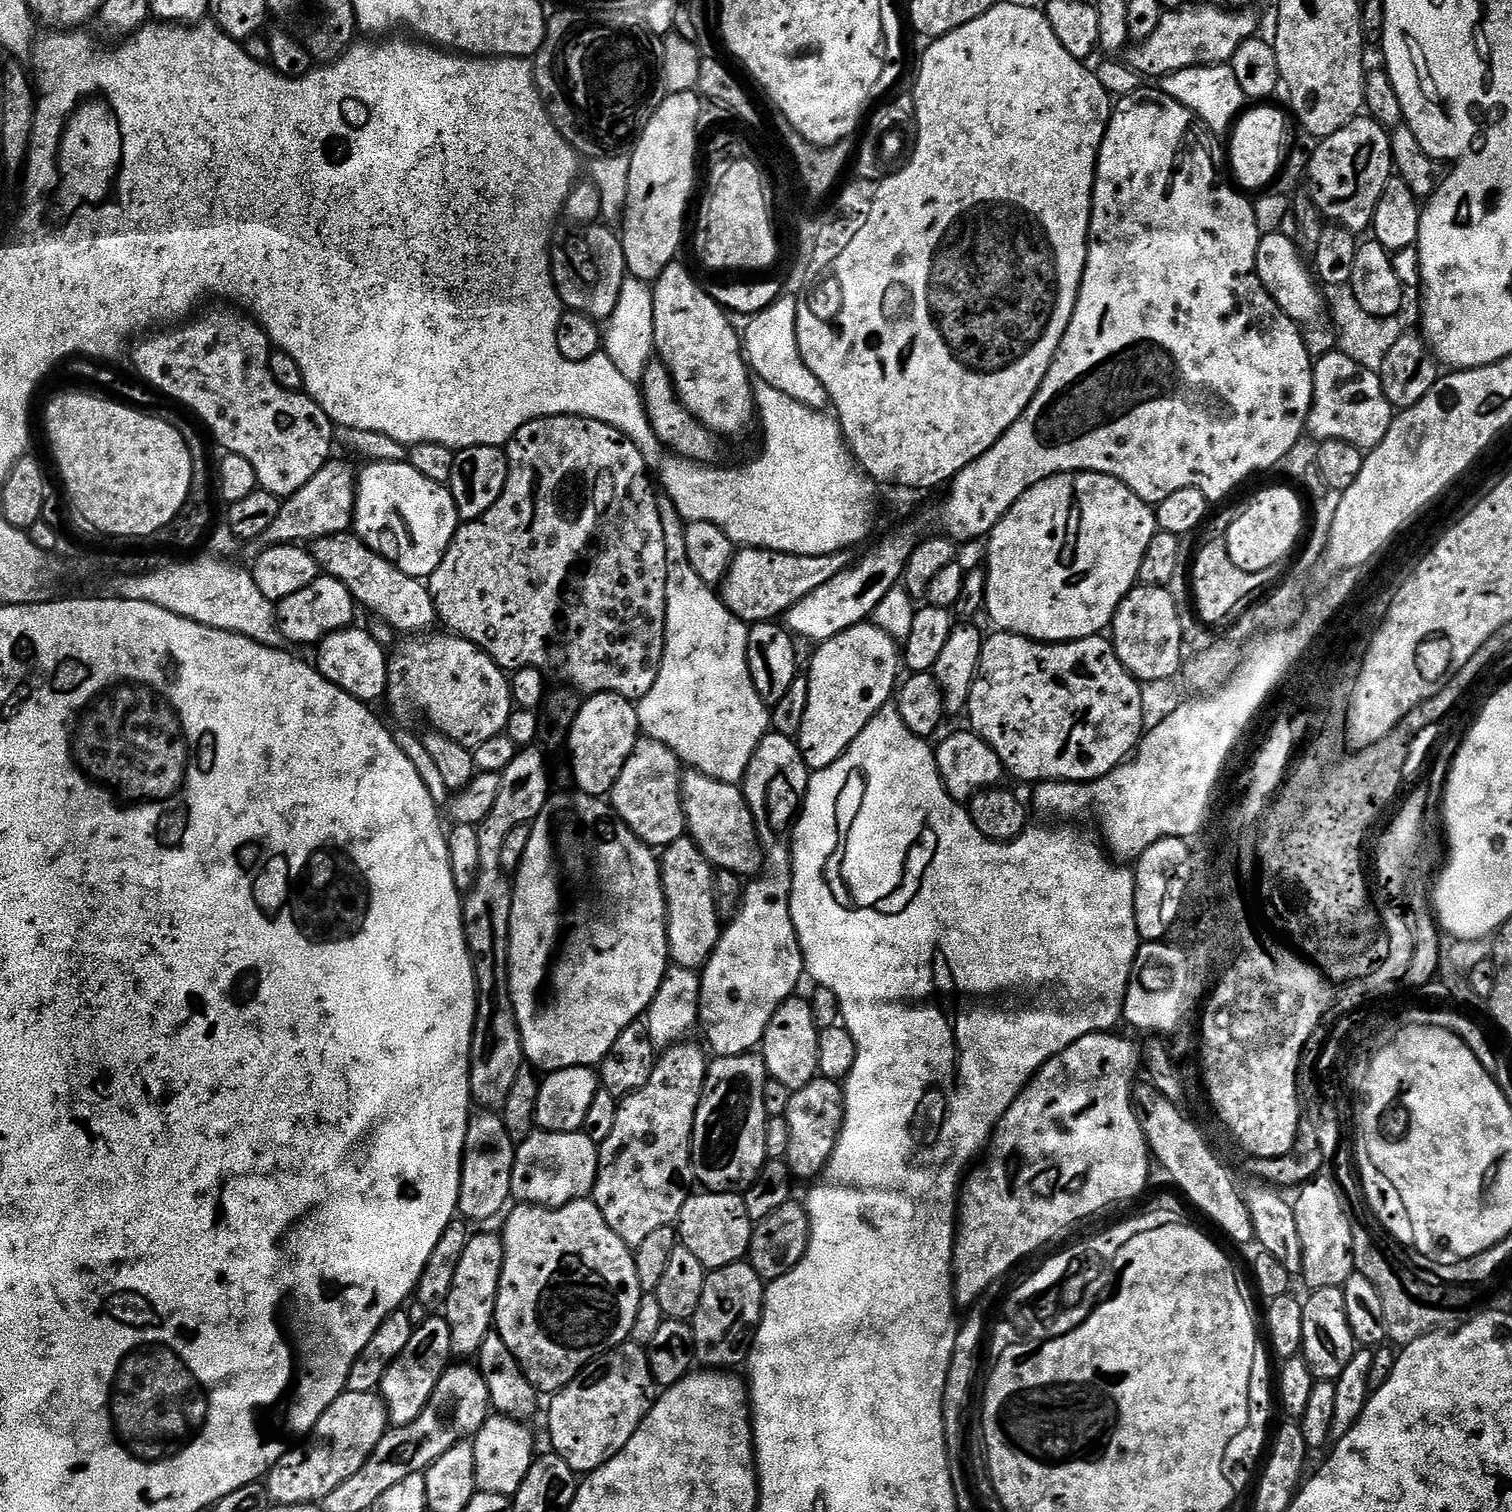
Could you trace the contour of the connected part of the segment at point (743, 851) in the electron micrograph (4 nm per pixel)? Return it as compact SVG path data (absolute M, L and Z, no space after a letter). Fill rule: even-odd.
M688 770L683 773L680 782L680 795L684 798L687 835L698 845L709 864L717 869L725 868L728 872L755 873L761 863L762 853L756 838L756 823L743 791L735 784Z

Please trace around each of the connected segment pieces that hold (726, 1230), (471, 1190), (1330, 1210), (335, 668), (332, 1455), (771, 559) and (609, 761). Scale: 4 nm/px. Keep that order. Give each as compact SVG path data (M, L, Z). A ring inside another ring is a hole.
M707 1190L701 1191L701 1193L701 1196L699 1194L689 1196L686 1206L682 1206L678 1221L679 1243L688 1248L690 1254L694 1254L694 1258L698 1258L698 1262L702 1262L705 1270L725 1268L731 1264L741 1263L747 1257L754 1227L750 1214L746 1214L746 1202L743 1195L735 1192L709 1192Z
M476 1110L469 1115L458 1209L459 1215L465 1221L488 1220L509 1207L517 1147L517 1141L512 1140L506 1130L503 1115L492 1110Z
M1321 1174L1308 1181L1299 1189L1300 1197L1294 1200L1298 1238L1302 1242L1304 1270L1302 1280L1309 1284L1309 1289L1338 1288L1352 1277L1352 1235L1350 1226L1353 1217L1345 1201L1340 1185L1331 1175Z
M353 626L343 628L334 634L330 634L325 640L321 640L318 645L315 667L328 681L350 694L354 698L365 702L385 699L388 691L388 661L389 653L385 645L379 644L367 627Z
M341 1392L313 1426L308 1445L290 1450L270 1469L266 1477L269 1501L273 1505L323 1502L346 1478L362 1470L389 1428L388 1407L376 1392Z
M741 547L732 560L728 577L722 585L723 602L739 620L749 625L775 621L783 617L806 594L818 590L818 586L826 586L830 578L842 574L842 570L853 563L852 554L845 550L821 556L795 556L769 548Z
M598 692L589 695L581 703L580 713L572 723L572 731L569 732L566 741L566 749L568 748L569 754L572 755L572 776L576 779L575 787L585 792L587 796L607 797L618 782L618 774L622 774L622 766L626 766L641 736L640 719L633 701L620 696L617 692Z

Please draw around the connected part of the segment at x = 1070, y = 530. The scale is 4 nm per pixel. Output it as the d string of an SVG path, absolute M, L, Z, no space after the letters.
M1060 472L1057 476L1046 478L1018 498L1014 506L992 527L986 537L988 543L988 585L984 588L984 604L988 607L988 616L996 623L995 627L1002 632L1012 632L1015 636L1024 636L1027 640L1045 644L1062 644L1069 640L1081 640L1091 636L1099 636L1111 625L1114 614L1124 597L1137 587L1140 579L1142 558L1146 554L1146 546L1150 546L1150 538L1158 531L1156 514L1153 505L1146 503L1134 490L1130 490L1118 478L1110 478L1097 472Z

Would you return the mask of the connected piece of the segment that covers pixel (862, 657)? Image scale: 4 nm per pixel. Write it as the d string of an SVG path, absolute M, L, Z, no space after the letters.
M871 622L856 624L817 648L812 665L806 669L808 701L798 737L802 758L813 773L831 769L850 742L866 730L870 718L893 699L902 673L897 641Z

